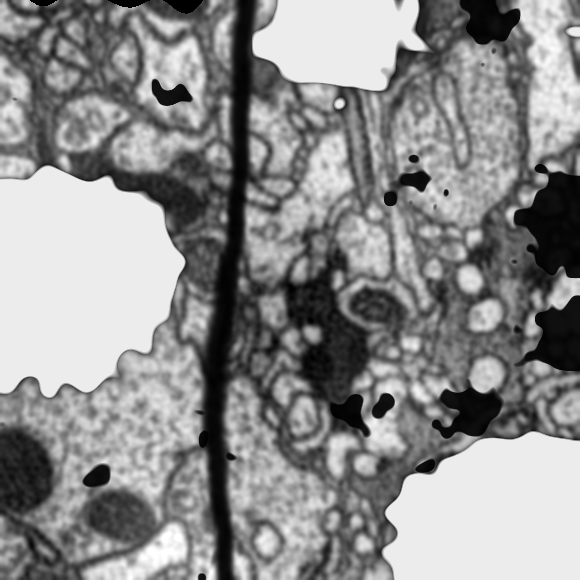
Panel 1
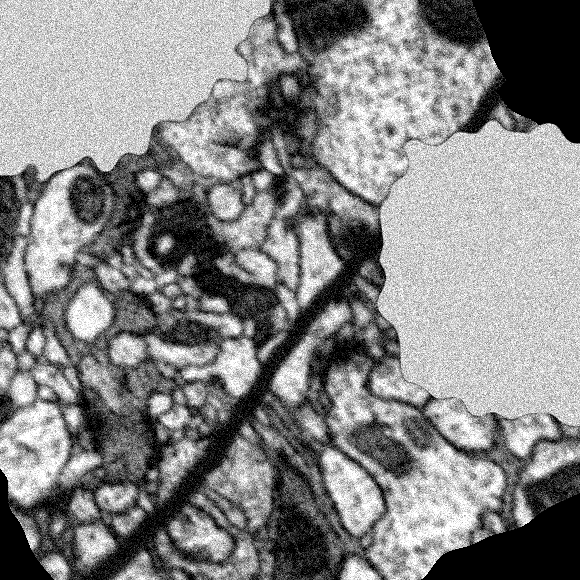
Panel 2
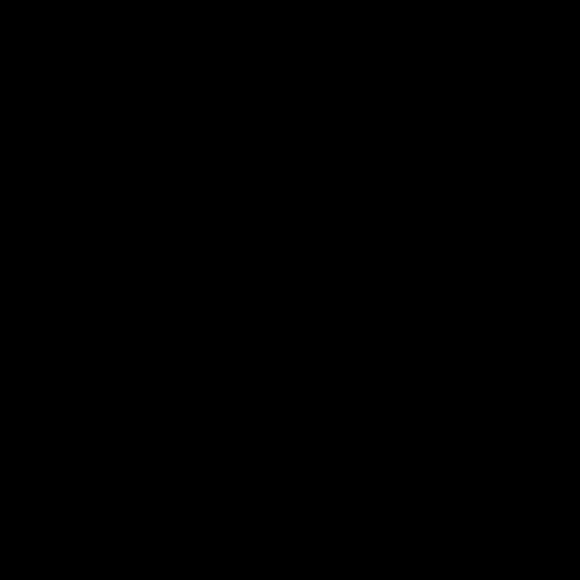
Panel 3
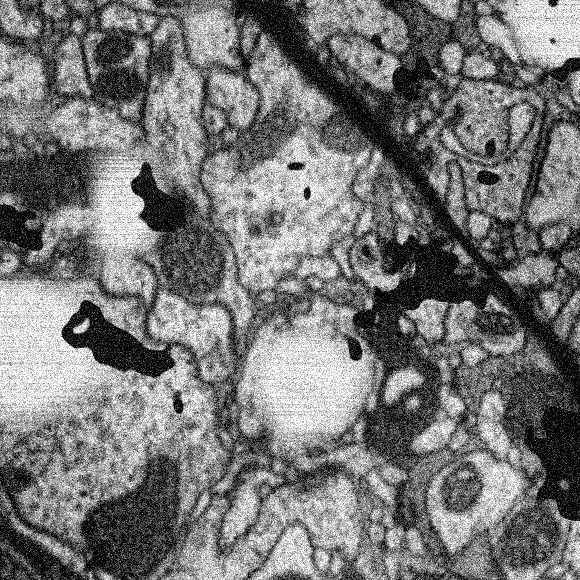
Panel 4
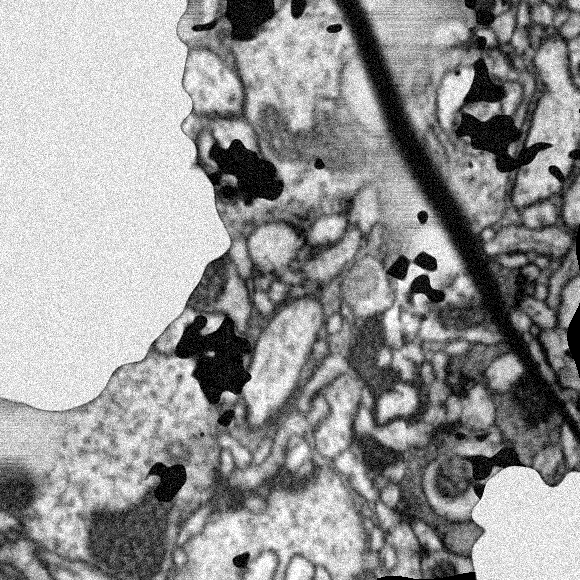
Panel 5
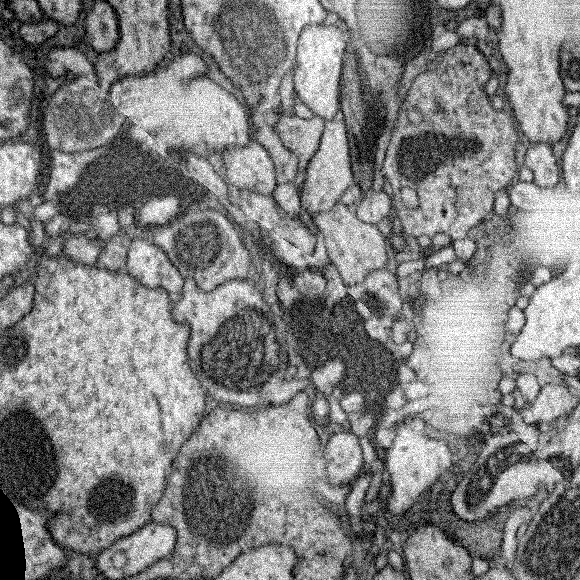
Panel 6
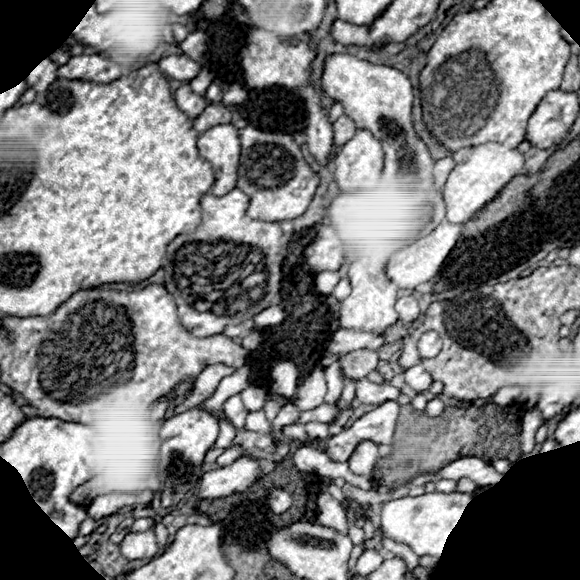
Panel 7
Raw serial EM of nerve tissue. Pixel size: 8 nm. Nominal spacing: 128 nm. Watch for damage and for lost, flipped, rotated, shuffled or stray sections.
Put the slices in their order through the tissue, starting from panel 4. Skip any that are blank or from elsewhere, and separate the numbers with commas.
4, 5, 2, 1, 6, 7

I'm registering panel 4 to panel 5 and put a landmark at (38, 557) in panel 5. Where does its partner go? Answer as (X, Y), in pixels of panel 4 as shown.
(38, 538)

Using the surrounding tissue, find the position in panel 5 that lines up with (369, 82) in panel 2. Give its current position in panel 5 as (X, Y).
(122, 450)

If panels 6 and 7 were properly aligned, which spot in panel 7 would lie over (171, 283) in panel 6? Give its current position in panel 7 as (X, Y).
(214, 178)

